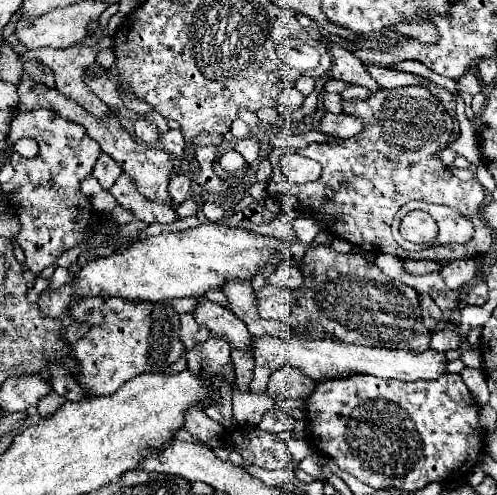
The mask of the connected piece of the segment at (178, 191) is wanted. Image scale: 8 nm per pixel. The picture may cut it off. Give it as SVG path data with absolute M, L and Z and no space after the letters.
M174 174L174 176L170 178L168 194L170 194L174 206L186 202L186 198L190 196L190 178L184 176L184 174Z

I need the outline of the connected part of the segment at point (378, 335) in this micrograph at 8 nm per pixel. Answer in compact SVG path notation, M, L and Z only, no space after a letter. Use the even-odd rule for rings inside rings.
M314 244L298 262L298 268L304 278L298 290L264 286L256 294L262 318L286 322L306 332L308 326L320 326L344 344L402 348L410 352L430 348L430 332L420 318L420 294L404 282L388 278L366 254L342 254L330 248L330 244Z

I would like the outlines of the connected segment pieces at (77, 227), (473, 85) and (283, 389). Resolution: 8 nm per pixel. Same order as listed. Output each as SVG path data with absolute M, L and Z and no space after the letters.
M44 108L22 112L12 120L8 144L16 144L20 138L36 140L40 150L34 158L12 152L14 176L1 185L1 190L10 197L10 204L22 220L16 242L26 254L26 266L34 274L40 274L46 266L56 264L56 258L62 252L86 242L100 228L98 214L94 214L90 202L80 194L80 182L90 176L92 166L100 156L100 146L86 136L86 130L80 124Z
M466 72L466 74L458 80L458 90L460 90L460 94L462 94L462 98L464 98L466 104L465 114L474 127L476 127L476 116L471 109L471 102L473 97L480 92L480 82L478 82L477 77L472 74L472 72Z
M286 366L276 370L270 376L268 382L268 394L272 396L284 396L284 398L308 398L308 392L316 388L316 382L308 378L306 372L300 372L298 368Z

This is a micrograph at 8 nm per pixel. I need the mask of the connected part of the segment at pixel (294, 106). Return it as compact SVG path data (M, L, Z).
M290 86L290 88L282 90L282 94L280 94L280 102L282 102L284 106L288 106L290 110L298 110L298 108L302 108L304 100L306 100L306 96L300 94L300 90L298 90L296 86Z

